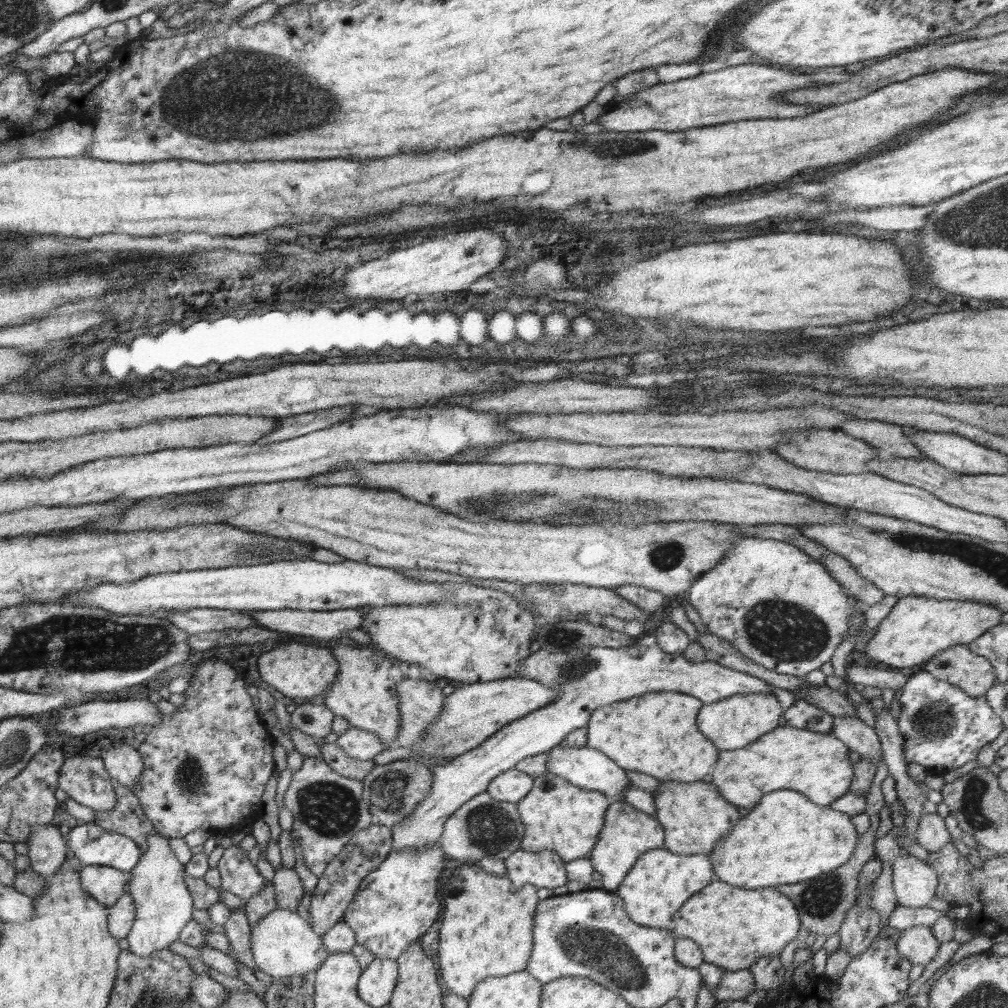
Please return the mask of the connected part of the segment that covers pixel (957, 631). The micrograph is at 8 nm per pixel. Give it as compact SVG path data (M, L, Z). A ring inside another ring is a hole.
M910 596L900 597L890 614L877 627L875 636L868 642L858 659L869 666L891 668L894 670L912 668L914 665L927 661L946 650L950 646L968 645L976 641L987 630L999 625L1002 621L1002 610L996 610L986 603L974 601L936 600L935 598Z

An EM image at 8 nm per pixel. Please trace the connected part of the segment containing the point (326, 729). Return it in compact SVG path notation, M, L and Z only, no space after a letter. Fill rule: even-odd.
M308 702L297 705L291 713L291 724L308 736L322 738L331 732L334 713L323 704Z

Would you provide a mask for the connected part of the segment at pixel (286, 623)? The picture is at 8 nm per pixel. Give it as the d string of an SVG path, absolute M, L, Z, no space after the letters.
M346 608L332 611L304 611L304 610L264 610L264 611L249 611L247 614L252 616L252 619L258 625L274 630L278 634L286 633L288 636L302 635L305 637L313 637L314 639L322 639L326 644L330 640L335 639L340 641L343 637L354 629L363 629L364 615L358 608Z

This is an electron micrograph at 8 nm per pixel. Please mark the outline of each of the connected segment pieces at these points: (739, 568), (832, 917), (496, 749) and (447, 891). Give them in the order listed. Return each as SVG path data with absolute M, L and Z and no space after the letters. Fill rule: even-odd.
M744 537L710 570L689 588L688 600L698 612L708 632L726 640L744 657L779 674L805 678L830 661L837 647L846 639L850 620L862 610L858 600L843 588L821 563L787 542L760 537Z
M869 828L858 837L852 856L842 866L820 874L816 878L809 878L797 882L797 884L780 884L773 888L794 903L800 917L801 926L807 928L810 933L815 932L820 936L826 936L827 939L840 930L846 913L857 904L858 875L868 859L874 857L875 840L875 832Z
M647 635L639 636L632 646L622 648L584 646L578 650L558 653L536 648L530 658L524 659L519 667L519 677L534 680L550 689L560 689L561 693L545 707L502 726L478 748L454 757L452 762L444 766L432 766L431 791L414 807L413 813L403 823L391 828L391 847L394 851L423 848L438 841L448 817L473 796L486 791L495 776L514 768L524 758L549 752L554 746L559 746L570 732L587 726L590 715L601 706L628 700L630 696L642 696L646 692L684 693L703 703L713 703L737 694L774 694L770 684L753 675L708 659L692 662L680 654L667 654L658 647L655 636Z
M470 862L460 864L460 868L456 868L456 870L452 872L452 878L448 878L448 880L440 882L439 888L440 896L442 896L441 904L444 904L444 912L442 912L444 920L442 920L442 928L440 928L439 932L438 962L440 963L440 978L442 978L443 984L446 984L446 988L448 988L448 990L458 996L464 997L466 1000L469 1000L469 996L473 993L474 987L477 986L478 982L483 981L485 978L506 976L507 974L512 974L513 972L525 970L533 947L533 918L537 909L537 903L539 902L537 887L534 885L524 885L518 889L510 883L507 876L499 877L490 874L489 872L486 872L477 862Z

